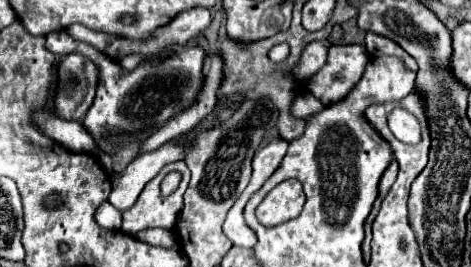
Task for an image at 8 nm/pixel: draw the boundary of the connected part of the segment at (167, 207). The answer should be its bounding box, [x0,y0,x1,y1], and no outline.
[121,161,191,235]

